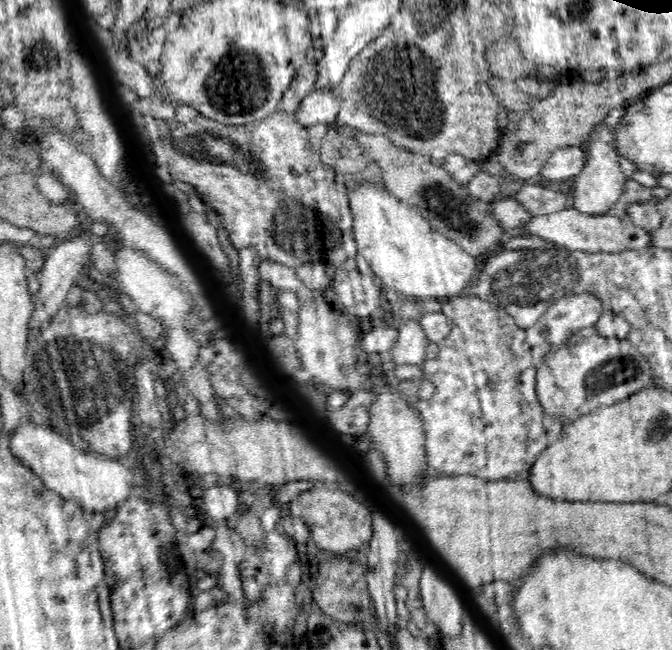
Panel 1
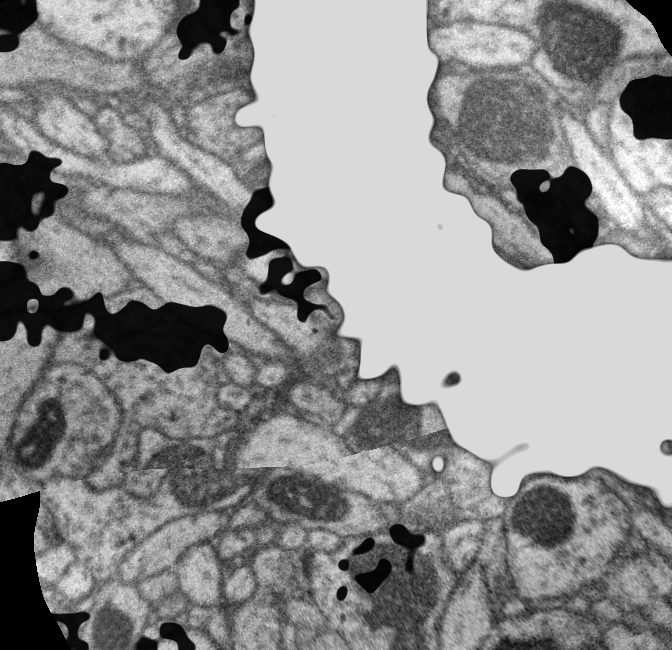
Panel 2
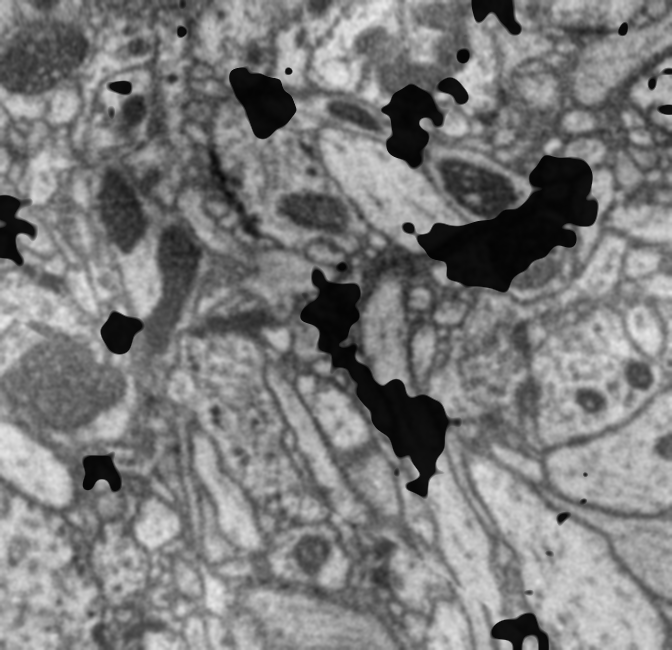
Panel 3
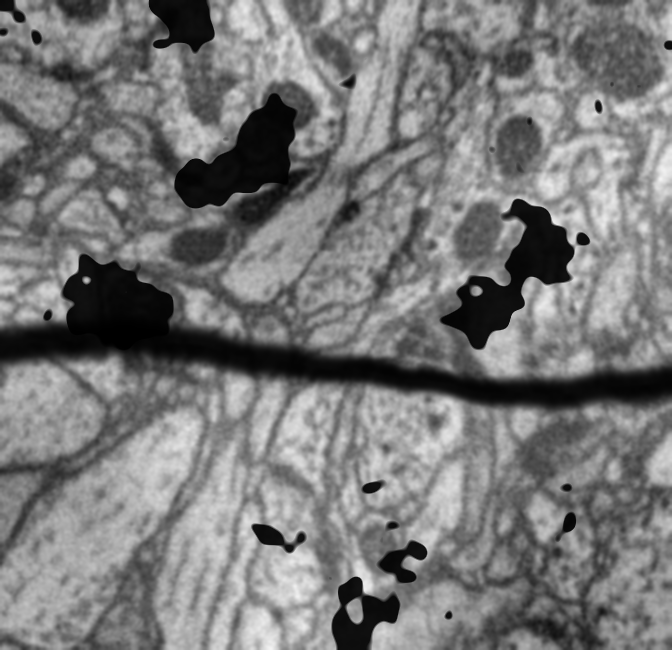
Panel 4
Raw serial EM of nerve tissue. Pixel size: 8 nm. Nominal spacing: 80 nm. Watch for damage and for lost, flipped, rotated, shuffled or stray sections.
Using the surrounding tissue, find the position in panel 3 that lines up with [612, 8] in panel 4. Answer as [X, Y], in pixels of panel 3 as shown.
[43, 17]

